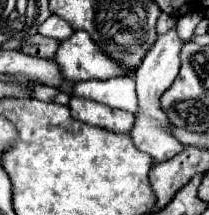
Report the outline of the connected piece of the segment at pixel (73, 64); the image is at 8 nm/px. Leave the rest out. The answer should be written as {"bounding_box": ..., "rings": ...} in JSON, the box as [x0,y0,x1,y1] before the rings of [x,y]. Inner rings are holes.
{"bounding_box":[53,30,127,82],"rings":[[[85,30],[73,32],[69,38],[61,40],[59,52],[55,52],[53,60],[59,64],[59,68],[63,68],[63,76],[67,76],[71,82],[109,80],[127,74],[123,66],[99,50]]]}

